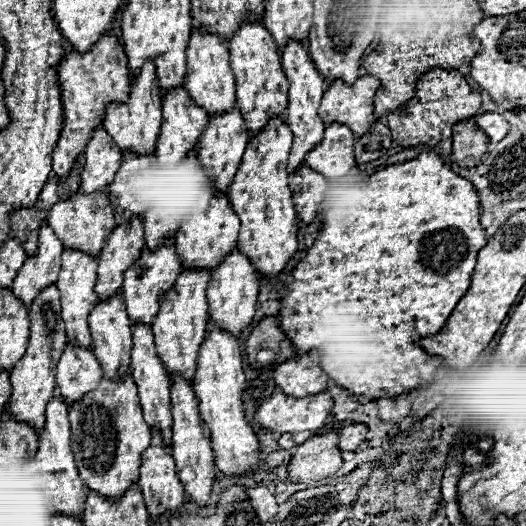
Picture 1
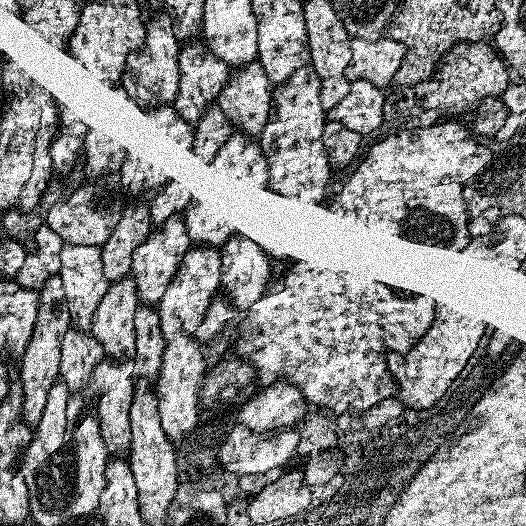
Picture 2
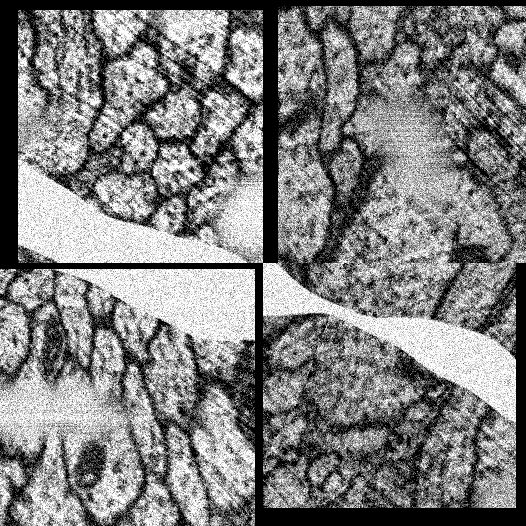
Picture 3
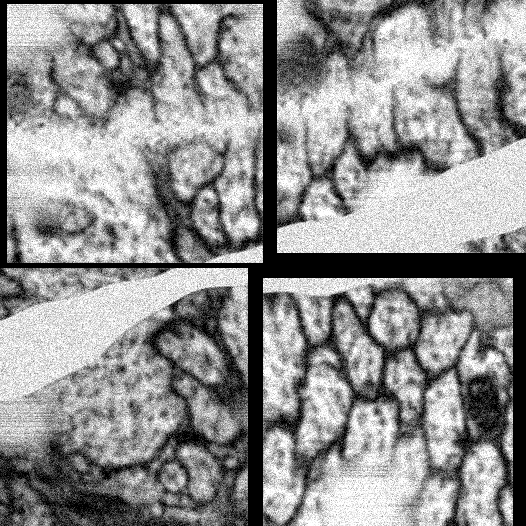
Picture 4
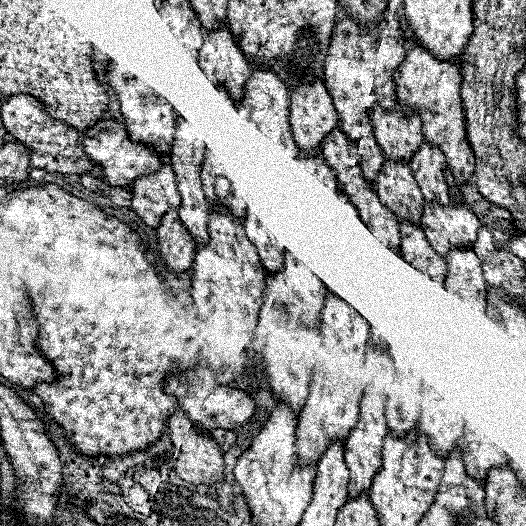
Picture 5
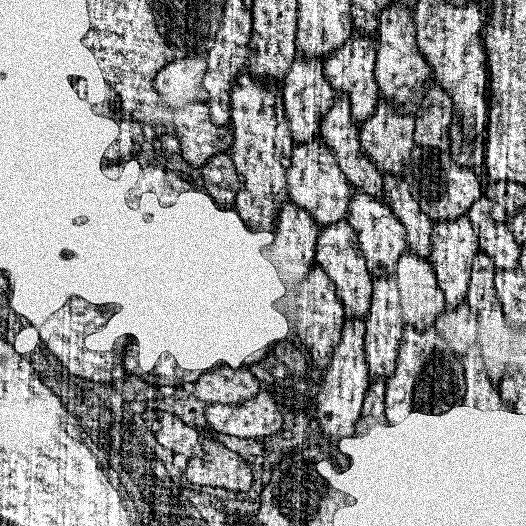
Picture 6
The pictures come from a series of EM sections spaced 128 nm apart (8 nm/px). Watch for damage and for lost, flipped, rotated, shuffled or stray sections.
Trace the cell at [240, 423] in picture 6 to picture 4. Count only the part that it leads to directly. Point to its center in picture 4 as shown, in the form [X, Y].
[208, 414]

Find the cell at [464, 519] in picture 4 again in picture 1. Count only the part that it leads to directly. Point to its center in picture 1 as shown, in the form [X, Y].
[33, 378]

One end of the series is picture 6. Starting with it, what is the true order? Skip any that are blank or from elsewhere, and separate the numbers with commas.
6, 2, 1, 3, 5, 4

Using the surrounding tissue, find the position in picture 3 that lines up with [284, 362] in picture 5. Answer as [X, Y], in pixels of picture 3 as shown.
[230, 385]

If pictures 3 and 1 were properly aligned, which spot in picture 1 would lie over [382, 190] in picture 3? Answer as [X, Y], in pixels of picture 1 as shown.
[352, 220]

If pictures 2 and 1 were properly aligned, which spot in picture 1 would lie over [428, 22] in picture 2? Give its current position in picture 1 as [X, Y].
[399, 54]

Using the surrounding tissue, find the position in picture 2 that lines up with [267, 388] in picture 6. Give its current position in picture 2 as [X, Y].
[228, 422]

